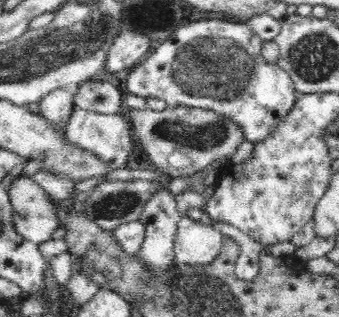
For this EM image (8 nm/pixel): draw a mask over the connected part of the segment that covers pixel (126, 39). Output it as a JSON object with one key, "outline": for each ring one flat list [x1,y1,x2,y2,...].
{"outline":[[120,32,113,40,105,59,105,70,109,73,133,68,150,50,149,36,139,32]]}

